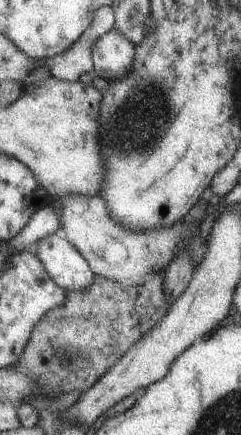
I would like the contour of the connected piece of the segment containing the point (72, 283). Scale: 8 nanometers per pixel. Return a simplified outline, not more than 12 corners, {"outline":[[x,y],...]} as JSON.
{"outline":[[63,233],[33,249],[67,292],[90,290],[89,261]]}

